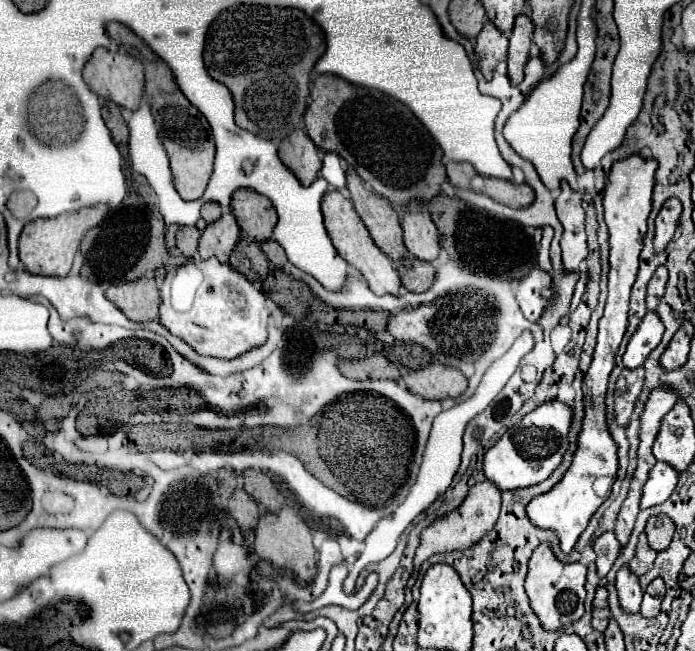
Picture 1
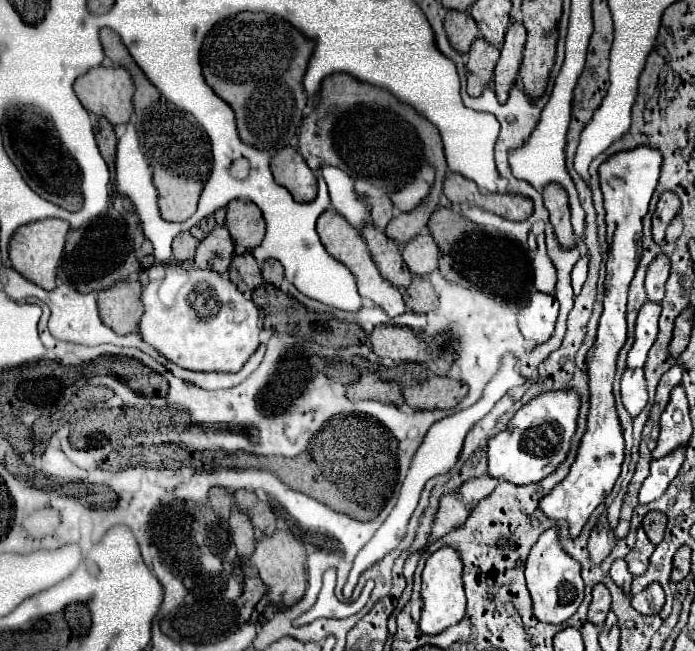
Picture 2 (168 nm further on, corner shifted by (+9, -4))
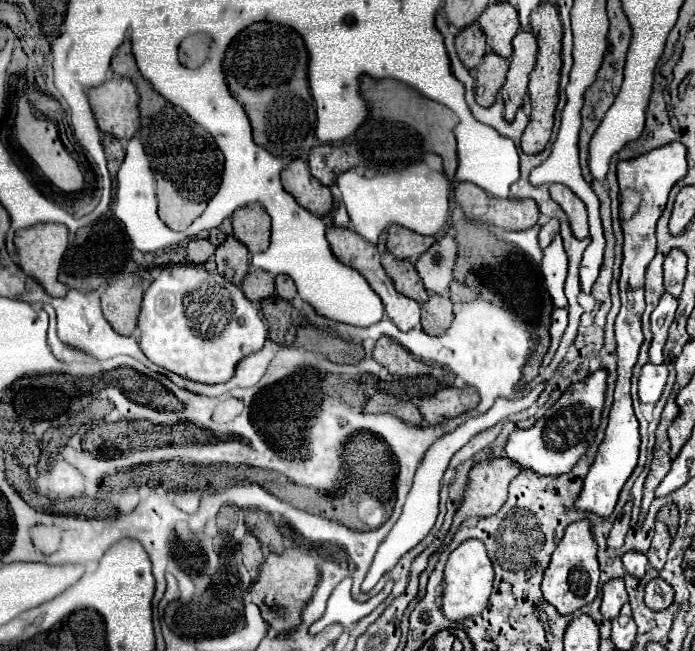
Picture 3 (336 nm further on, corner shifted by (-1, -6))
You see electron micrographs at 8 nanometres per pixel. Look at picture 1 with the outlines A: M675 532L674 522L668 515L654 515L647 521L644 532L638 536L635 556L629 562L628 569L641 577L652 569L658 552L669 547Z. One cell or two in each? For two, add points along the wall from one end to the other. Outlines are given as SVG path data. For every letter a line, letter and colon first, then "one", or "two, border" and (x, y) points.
A: two, border (643, 532), (646, 534), (648, 543), (657, 552)

